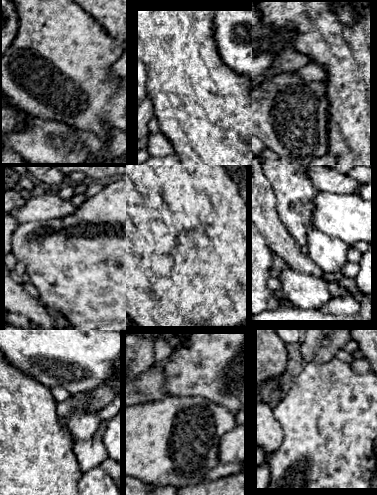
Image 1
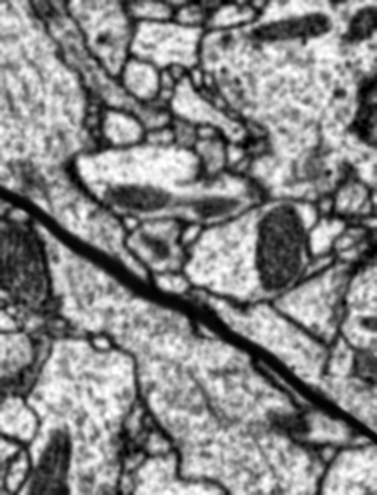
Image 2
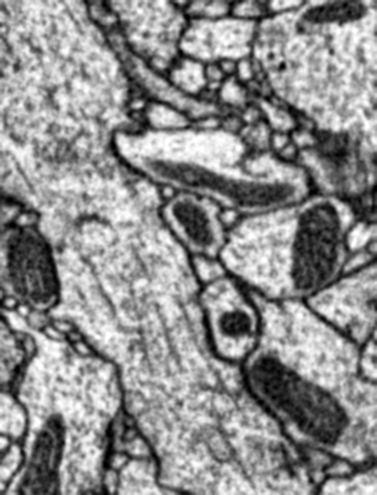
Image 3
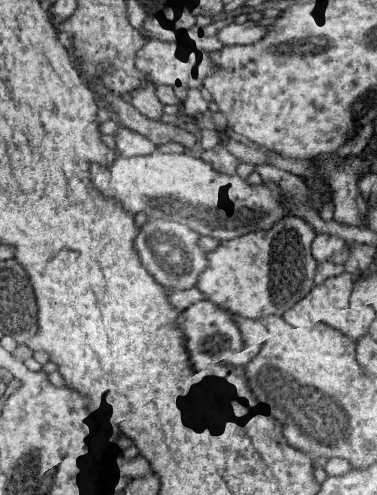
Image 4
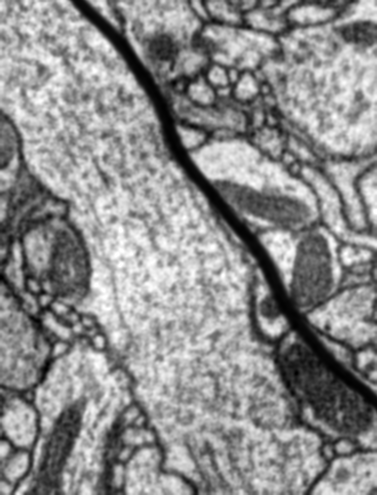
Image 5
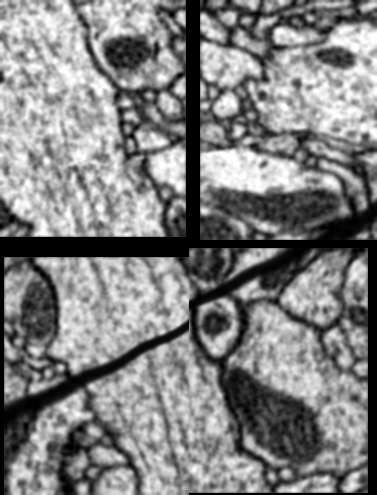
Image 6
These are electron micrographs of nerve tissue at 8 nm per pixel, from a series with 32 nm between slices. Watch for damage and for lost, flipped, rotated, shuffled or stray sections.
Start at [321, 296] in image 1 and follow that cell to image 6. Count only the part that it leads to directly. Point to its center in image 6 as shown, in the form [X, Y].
[148, 139]

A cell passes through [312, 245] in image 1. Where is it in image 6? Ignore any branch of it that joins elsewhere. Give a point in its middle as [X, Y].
[170, 106]

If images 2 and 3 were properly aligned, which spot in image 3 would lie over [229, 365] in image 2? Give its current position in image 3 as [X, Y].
[215, 384]

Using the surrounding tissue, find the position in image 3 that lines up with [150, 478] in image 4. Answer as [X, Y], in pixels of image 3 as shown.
[145, 460]

